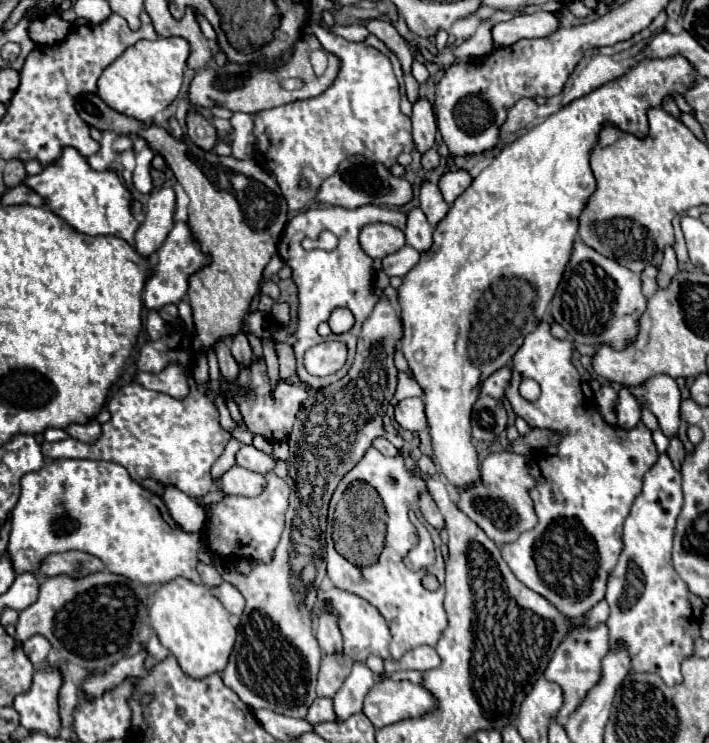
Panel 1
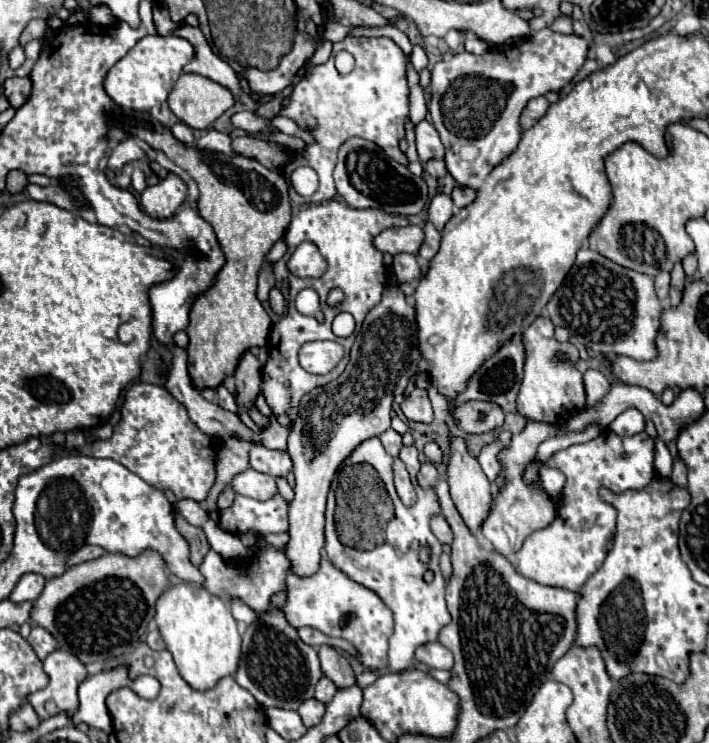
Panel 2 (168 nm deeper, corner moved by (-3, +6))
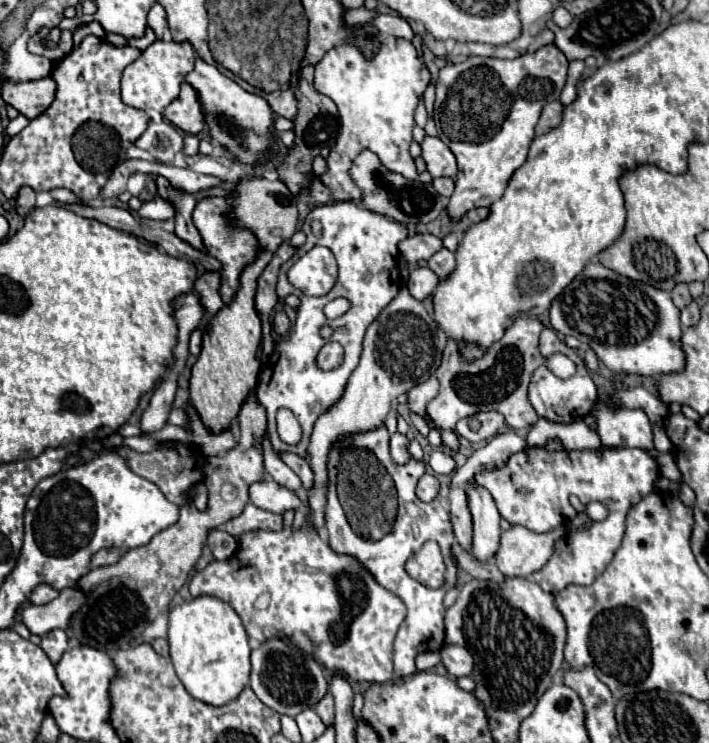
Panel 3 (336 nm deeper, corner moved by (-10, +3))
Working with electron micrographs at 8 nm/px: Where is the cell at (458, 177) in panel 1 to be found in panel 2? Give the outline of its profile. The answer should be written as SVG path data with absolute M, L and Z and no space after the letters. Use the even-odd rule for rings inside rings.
M455 186L453 192L451 192L451 198L453 198L453 202L455 202L459 208L463 208L463 206L467 206L467 204L473 202L475 190L469 188L469 186Z

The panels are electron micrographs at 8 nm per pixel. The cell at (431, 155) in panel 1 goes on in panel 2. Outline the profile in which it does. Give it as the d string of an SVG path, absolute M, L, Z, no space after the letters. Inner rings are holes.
M429 160L429 162L425 164L425 170L427 170L431 176L435 176L435 178L441 178L441 176L447 174L447 168L445 168L445 162L443 162L443 160Z

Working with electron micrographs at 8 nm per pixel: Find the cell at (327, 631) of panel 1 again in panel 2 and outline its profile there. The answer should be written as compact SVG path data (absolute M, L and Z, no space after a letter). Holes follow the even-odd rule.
M319 646L319 660L321 660L321 670L327 678L331 678L337 688L345 688L355 684L355 672L349 664L349 660L337 652L333 646Z

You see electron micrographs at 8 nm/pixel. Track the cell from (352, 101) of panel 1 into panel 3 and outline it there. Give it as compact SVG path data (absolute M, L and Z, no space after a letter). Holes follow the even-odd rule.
M384 37L372 61L366 61L364 55L352 45L330 49L316 65L314 87L318 93L324 93L336 103L342 121L342 133L330 151L328 173L312 179L310 187L304 189L298 199L314 205L332 201L362 201L362 191L356 187L348 171L350 163L364 149L376 153L388 171L400 173L410 181L416 179L418 173L408 147L412 143L416 105L430 83L430 71L418 57L414 45L406 39Z

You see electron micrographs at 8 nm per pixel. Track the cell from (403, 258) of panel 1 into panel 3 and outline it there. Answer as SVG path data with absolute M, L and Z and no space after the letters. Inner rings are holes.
M414 267L410 271L408 289L410 289L412 297L416 297L418 301L424 301L426 297L430 297L434 293L438 283L440 283L440 279L436 277L434 271L430 271L428 267Z

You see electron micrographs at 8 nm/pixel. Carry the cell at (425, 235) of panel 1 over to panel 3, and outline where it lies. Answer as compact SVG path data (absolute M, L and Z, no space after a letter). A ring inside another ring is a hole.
M440 249L436 255L432 255L428 259L428 267L440 277L440 281L444 281L456 267L456 259L448 249Z

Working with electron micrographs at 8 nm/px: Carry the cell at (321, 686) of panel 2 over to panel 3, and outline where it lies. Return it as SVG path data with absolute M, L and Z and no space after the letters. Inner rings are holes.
M330 693L314 709L316 709L316 713L320 715L320 719L326 727L330 727L334 723L334 699L332 699Z

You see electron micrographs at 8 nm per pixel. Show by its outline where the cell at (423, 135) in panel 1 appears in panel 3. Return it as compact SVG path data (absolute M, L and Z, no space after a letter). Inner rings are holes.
M426 137L422 141L422 159L426 161L428 173L434 179L436 177L454 177L458 173L452 151L438 137Z

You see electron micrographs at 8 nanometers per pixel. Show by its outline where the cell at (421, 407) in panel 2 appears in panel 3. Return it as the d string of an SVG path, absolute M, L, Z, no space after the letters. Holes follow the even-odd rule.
M518 317L512 327L506 329L504 337L492 343L482 357L466 361L462 357L460 345L454 339L448 339L444 349L444 359L440 367L454 367L452 371L438 371L440 393L430 401L428 415L440 429L454 429L456 423L464 417L472 417L478 411L498 411L504 415L506 423L512 429L532 427L540 415L528 401L528 383L536 367L544 363L544 357L538 349L538 337L544 325L534 317Z

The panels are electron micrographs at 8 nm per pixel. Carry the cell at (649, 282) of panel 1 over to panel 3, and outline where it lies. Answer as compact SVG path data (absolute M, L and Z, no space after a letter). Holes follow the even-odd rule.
M682 283L682 285L676 285L676 287L674 287L674 291L672 291L672 301L676 303L676 307L678 307L678 309L684 309L684 307L692 301L692 295L690 295L690 291L688 291L688 285L686 285L686 283Z

